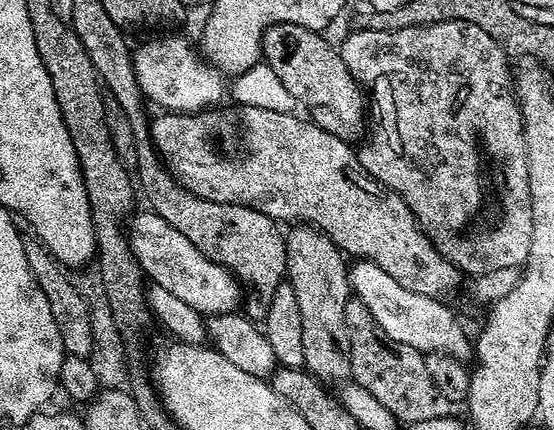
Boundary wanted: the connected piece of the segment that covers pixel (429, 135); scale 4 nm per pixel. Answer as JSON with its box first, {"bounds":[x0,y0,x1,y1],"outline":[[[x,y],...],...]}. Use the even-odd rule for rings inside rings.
{"bounds":[339,20,533,276],"outline":[[[467,20],[429,22],[425,26],[408,26],[398,30],[355,30],[346,35],[346,38],[339,42],[343,64],[347,64],[347,72],[351,72],[353,79],[363,87],[367,95],[369,121],[367,137],[360,143],[362,146],[359,146],[357,150],[357,158],[366,172],[376,182],[382,182],[404,200],[407,208],[411,208],[411,212],[416,216],[418,226],[432,240],[437,251],[466,275],[478,276],[512,265],[524,267],[533,243],[531,240],[531,224],[533,223],[531,180],[527,168],[527,140],[523,116],[517,103],[515,74],[512,69],[509,71],[510,55],[494,38],[487,36],[487,32],[479,28],[479,24],[467,24]]]}

